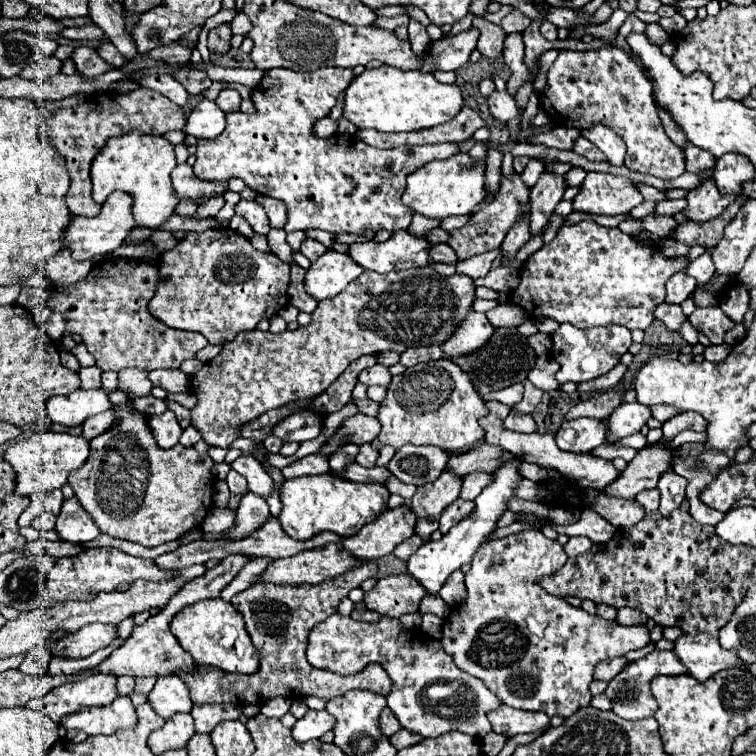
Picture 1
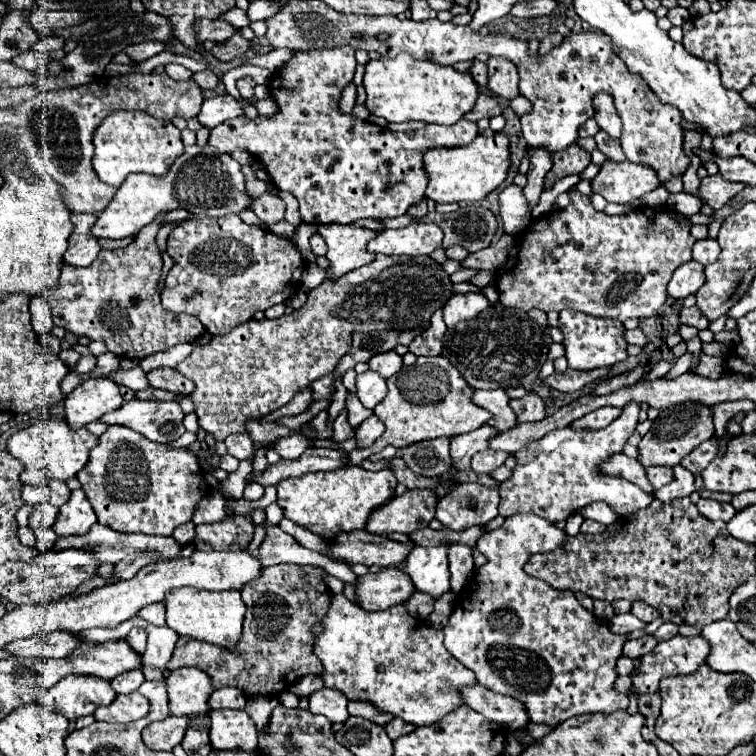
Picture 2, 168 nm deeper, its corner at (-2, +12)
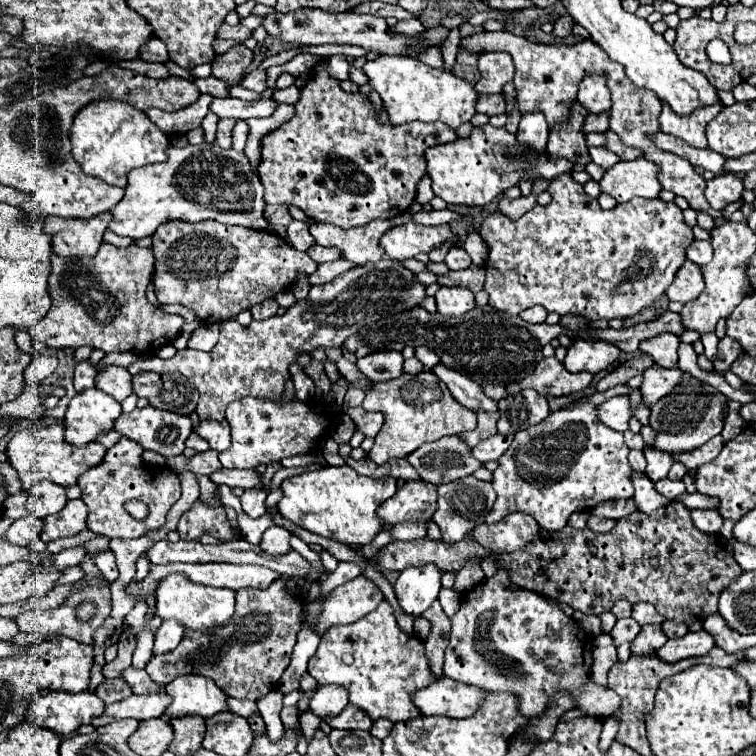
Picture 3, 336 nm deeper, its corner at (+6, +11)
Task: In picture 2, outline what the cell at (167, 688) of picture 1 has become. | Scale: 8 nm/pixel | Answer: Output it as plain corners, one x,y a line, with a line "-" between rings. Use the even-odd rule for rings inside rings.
176,668
166,676
170,712
176,716
192,716
208,712
208,696
212,686
208,676
196,668

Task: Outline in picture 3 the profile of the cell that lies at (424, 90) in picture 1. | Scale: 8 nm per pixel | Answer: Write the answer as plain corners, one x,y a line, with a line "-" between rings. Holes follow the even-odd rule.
380,55
378,59
368,61
362,71
370,77
370,85
374,87
374,91
380,93
392,125
402,125
410,121
442,121
448,127
456,129
476,115
478,93
474,85
452,75
446,69
426,67
414,57

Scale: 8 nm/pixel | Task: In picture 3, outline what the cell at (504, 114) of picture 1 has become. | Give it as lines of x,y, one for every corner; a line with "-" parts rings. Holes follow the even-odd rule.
480,51
478,71
482,75
476,83
478,93
502,93
502,87
514,77
514,63
510,53

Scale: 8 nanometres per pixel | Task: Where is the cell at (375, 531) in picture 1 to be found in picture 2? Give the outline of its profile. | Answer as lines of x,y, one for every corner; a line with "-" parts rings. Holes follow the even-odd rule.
406,490
402,496
394,496
388,504
376,508
366,522
366,530
378,536
388,536
392,532
412,534
430,524
436,502
434,490

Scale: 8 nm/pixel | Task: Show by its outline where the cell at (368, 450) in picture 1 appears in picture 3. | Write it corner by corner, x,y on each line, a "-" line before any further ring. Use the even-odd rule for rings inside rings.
354,407
354,409
346,409
346,413
350,415
350,419
356,423
356,427
366,435
366,437
376,437
378,431
384,425
384,415
378,411
364,411
362,407

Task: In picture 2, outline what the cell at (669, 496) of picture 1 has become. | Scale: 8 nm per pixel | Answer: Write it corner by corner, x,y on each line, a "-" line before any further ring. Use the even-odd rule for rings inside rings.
680,464
674,468
672,482
666,484
664,488
660,488
660,492
656,492
656,498
662,502
670,502
674,498
690,496
692,492
694,492
694,474

